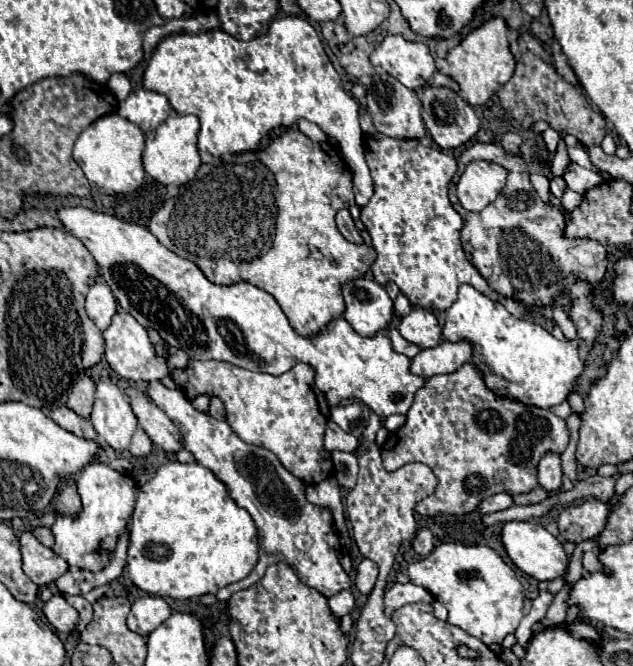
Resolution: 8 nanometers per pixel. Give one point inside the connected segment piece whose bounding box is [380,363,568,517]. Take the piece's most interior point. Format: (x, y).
(477, 444)

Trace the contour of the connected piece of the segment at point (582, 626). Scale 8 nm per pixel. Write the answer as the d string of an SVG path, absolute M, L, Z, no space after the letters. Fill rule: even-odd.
M578 621L578 623L572 623L572 625L568 625L568 629L570 629L570 633L572 635L576 635L576 637L582 637L582 639L590 639L590 641L600 641L600 635L596 633L596 629L590 625L590 623L586 623L586 621Z

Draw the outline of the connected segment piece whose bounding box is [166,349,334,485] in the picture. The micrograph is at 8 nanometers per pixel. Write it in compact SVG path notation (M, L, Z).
M168 349L168 371L186 397L214 395L224 403L226 421L246 443L270 449L280 463L306 485L316 485L332 477L332 457L324 447L324 429L328 423L328 405L314 385L314 369L296 363L280 377L252 373L224 361L192 361L180 349Z

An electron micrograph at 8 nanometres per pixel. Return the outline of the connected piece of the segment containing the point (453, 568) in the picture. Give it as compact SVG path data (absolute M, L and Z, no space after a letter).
M444 543L428 557L414 561L408 567L408 579L432 593L448 609L448 623L478 637L482 643L502 643L508 633L514 633L522 617L530 611L530 597L518 573L502 561L502 557L480 545Z

